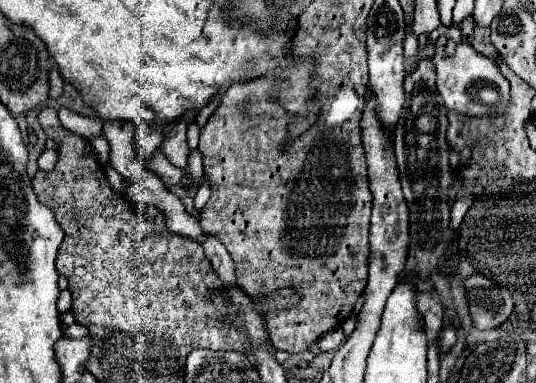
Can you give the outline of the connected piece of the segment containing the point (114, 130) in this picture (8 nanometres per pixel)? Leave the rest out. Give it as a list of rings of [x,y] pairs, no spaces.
[[[103,123],[103,137],[111,145],[111,157],[109,165],[119,171],[125,179],[139,179],[141,175],[153,175],[145,171],[145,163],[139,161],[135,147],[133,147],[133,123]]]

